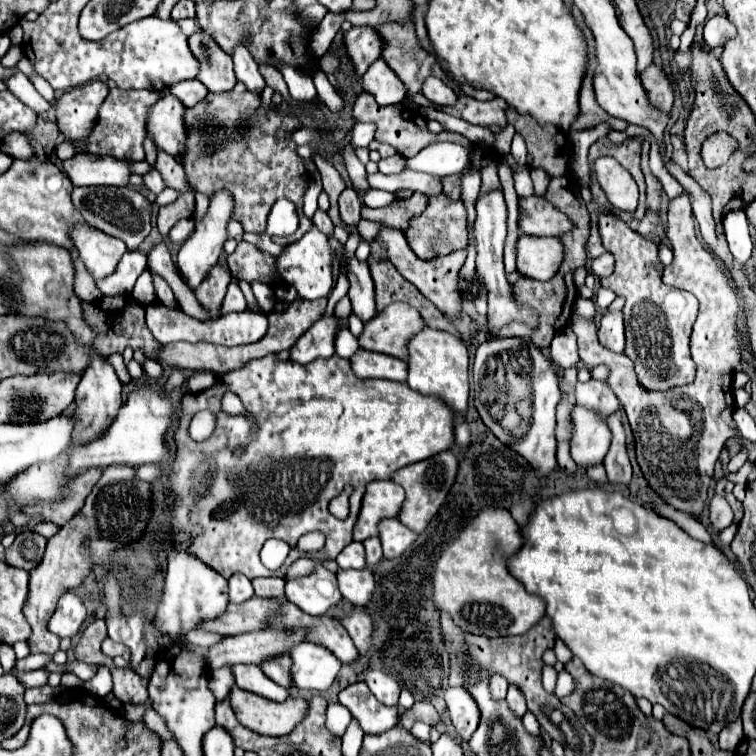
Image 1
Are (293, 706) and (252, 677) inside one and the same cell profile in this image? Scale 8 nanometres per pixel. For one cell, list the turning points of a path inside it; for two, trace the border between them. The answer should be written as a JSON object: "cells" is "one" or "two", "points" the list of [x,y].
{"cells":"two","points":[[236,686],[276,702],[283,702],[290,695]]}

